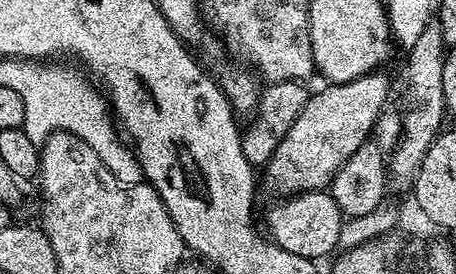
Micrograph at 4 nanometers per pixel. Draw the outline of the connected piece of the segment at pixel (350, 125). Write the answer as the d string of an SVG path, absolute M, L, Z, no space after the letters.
M374 71L365 73L359 79L351 79L347 83L338 85L329 83L318 93L314 92L310 96L309 102L299 113L299 119L291 123L291 131L275 147L268 165L264 166L263 173L266 173L275 184L281 185L282 194L292 195L294 193L308 193L310 191L321 191L332 182L333 176L359 151L359 147L370 136L369 133L377 125L377 120L381 117L381 112L385 109L385 104L389 101L389 81L384 77L384 72Z

